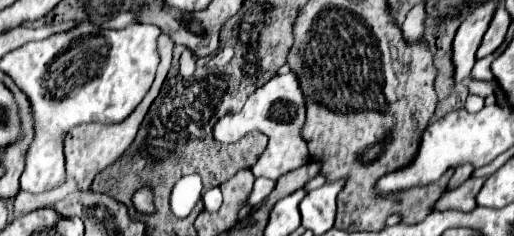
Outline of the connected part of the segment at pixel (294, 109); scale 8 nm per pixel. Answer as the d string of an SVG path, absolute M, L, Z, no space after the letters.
M288 72L284 76L270 78L262 88L258 88L248 100L246 106L236 114L226 114L218 120L214 126L214 138L221 143L235 143L247 132L258 130L264 132L270 142L266 152L260 156L260 160L252 166L254 176L266 176L270 180L278 180L282 174L302 166L308 160L308 148L306 142L300 136L300 128L306 118L306 106L302 100L302 92L298 88L298 80L294 80L294 74Z

